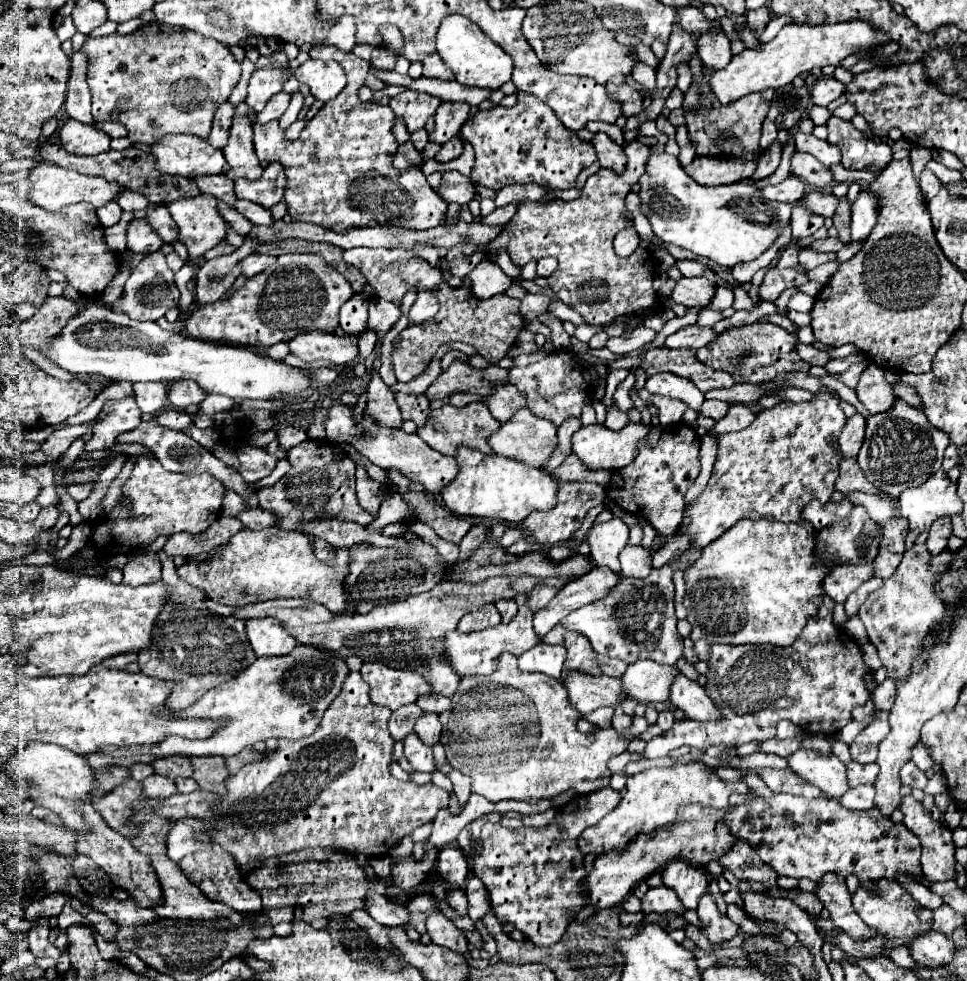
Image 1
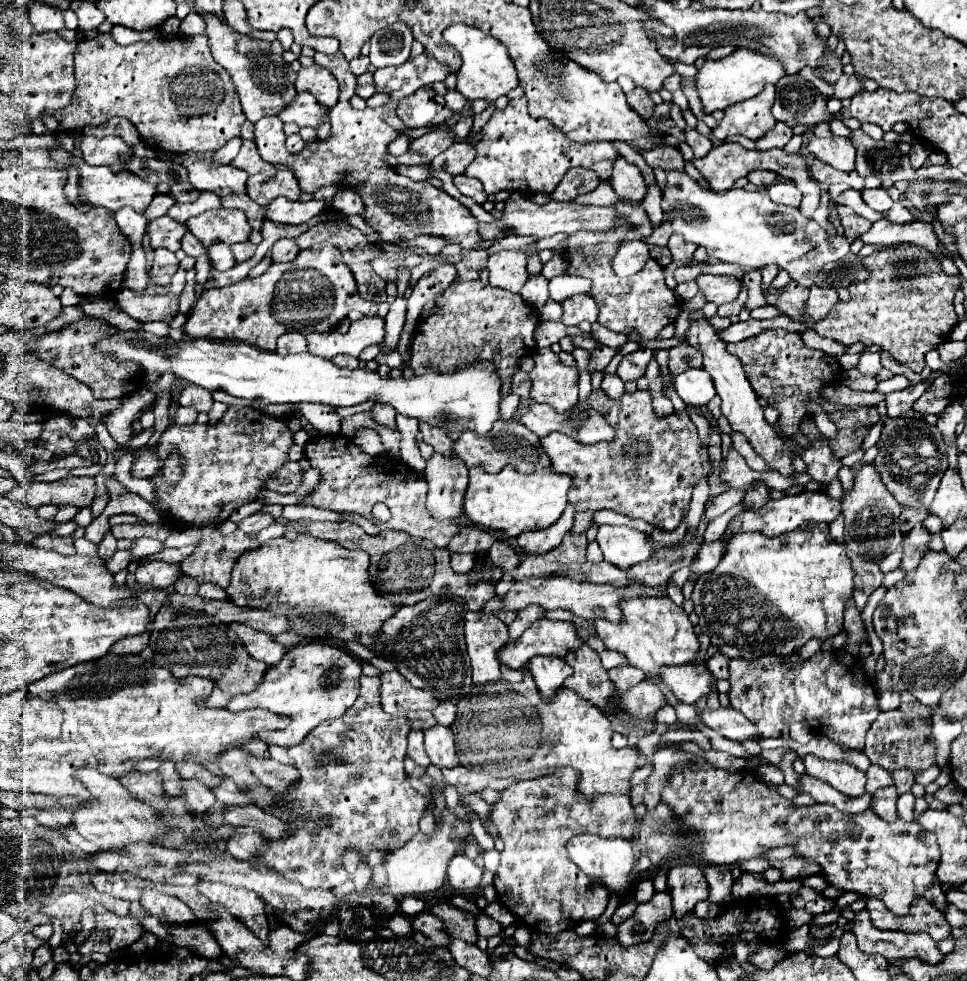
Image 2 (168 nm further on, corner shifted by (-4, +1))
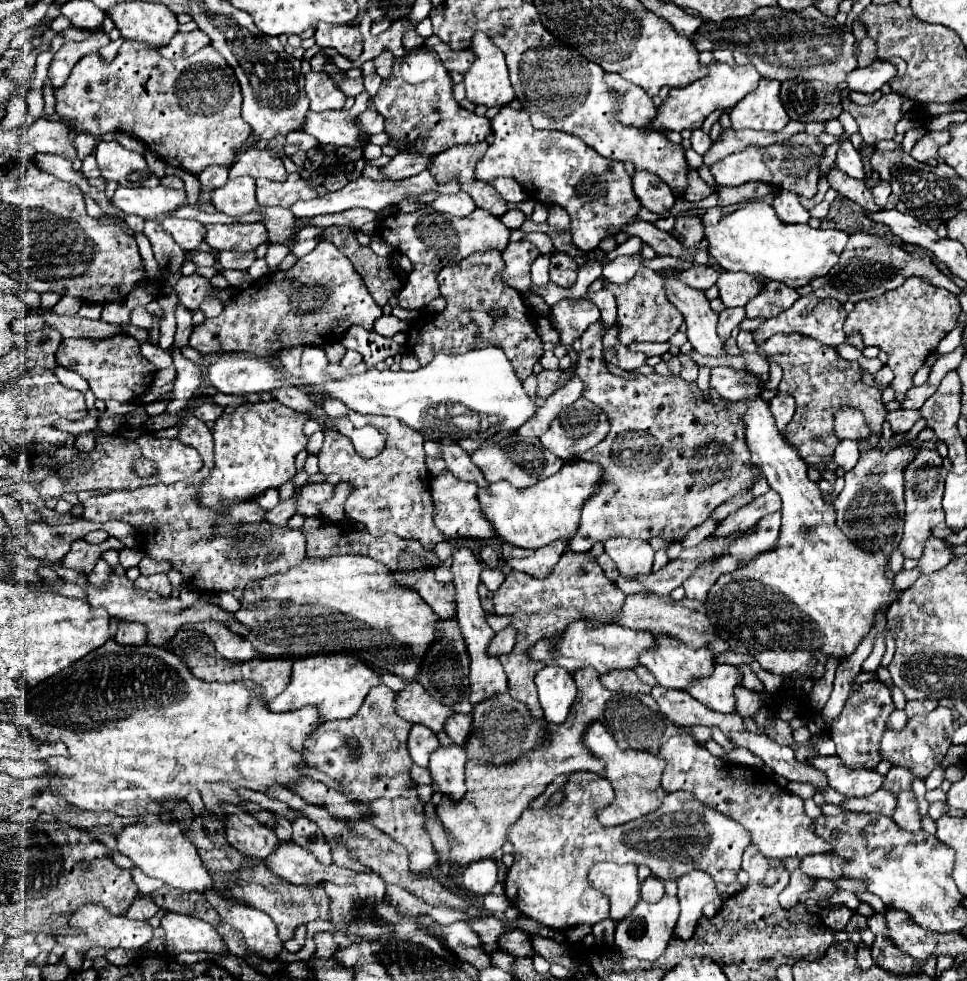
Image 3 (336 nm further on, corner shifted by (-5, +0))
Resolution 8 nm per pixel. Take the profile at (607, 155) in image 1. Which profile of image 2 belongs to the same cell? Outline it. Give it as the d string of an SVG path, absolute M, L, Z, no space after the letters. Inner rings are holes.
M621 156L613 166L611 186L621 198L627 198L627 200L643 200L647 194L647 184L639 168L625 162Z

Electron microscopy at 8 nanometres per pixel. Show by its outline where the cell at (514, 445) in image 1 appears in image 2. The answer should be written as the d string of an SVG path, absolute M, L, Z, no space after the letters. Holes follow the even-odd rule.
M601 388L591 390L587 402L591 406L603 408L603 412L613 414L613 428L615 438L611 442L599 442L599 444L575 444L569 436L561 432L551 432L549 436L541 438L543 448L547 456L553 462L555 472L565 472L573 476L573 488L569 490L569 502L575 506L575 522L571 528L571 534L581 536L593 526L593 514L597 510L615 510L619 514L625 514L633 520L645 520L655 528L661 530L675 530L679 522L687 516L691 494L695 484L701 478L707 478L711 474L711 458L707 448L699 442L699 434L695 424L691 422L687 412L673 412L669 416L657 416L653 412L653 398L649 390L635 390L635 394L623 394L621 398L613 400L609 398Z

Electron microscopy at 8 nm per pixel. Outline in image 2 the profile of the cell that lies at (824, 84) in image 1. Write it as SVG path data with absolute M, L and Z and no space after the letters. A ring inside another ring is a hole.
M843 74L837 82L835 82L835 98L839 98L839 100L843 100L843 98L853 98L857 92L861 92L863 90L863 84L861 84L861 80L859 80L859 76L857 74L853 74L853 76L847 76L847 74Z

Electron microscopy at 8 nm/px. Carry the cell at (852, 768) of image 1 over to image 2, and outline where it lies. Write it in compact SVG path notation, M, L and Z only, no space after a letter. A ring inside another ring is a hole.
M871 766L869 770L867 770L867 792L875 792L875 790L879 790L879 788L887 788L887 786L891 786L893 784L893 776L891 776L891 772L887 772L885 768L881 768L881 766Z

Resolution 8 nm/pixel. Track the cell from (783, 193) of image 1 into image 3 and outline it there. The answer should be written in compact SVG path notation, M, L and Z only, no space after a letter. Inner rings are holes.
M780 191L772 199L772 207L784 223L808 223L810 219L810 213L802 207L798 195L790 191Z

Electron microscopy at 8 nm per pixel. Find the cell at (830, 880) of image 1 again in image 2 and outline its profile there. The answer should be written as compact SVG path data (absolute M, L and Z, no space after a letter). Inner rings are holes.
M867 910L855 914L853 934L857 936L859 950L865 954L881 954L887 960L919 958L928 964L937 964L943 960L943 954L937 944L933 945L931 936L877 930Z

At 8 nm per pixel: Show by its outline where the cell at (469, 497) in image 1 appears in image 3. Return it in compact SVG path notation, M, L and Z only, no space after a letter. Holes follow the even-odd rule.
M578 459L564 463L564 467L554 477L538 481L538 485L526 489L514 489L514 485L508 481L492 483L488 489L478 491L478 501L482 505L482 513L492 523L496 537L502 543L536 549L548 545L554 539L570 539L576 533L580 507L594 493L594 485L600 477L602 469L596 463Z

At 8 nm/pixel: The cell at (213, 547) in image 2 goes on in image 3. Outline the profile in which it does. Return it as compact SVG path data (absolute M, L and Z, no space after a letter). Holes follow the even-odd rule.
M194 415L180 421L178 441L198 449L202 455L202 469L186 481L174 485L150 485L136 489L108 491L104 495L92 495L84 501L84 517L96 523L118 519L137 528L145 537L144 552L155 560L170 561L186 581L194 579L196 589L204 591L230 591L234 597L242 597L242 589L252 579L268 577L270 573L286 571L306 557L306 537L300 529L266 529L264 509L256 501L246 501L232 509L202 509L196 501L198 483L208 477L208 469L214 465L214 443L210 429Z

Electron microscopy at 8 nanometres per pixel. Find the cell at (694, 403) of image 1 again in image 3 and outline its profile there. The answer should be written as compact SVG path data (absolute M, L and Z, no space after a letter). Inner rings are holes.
M714 367L710 371L710 389L714 389L720 397L728 399L728 401L740 401L744 397L756 397L762 391L762 383L756 377L750 377L746 371L742 371L742 377L748 381L746 387L738 385L740 373L736 373L734 369L726 369L726 367Z

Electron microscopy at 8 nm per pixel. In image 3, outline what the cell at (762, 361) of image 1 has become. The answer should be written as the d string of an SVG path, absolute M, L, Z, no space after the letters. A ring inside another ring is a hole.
M776 333L760 345L760 353L768 359L768 363L778 363L784 371L778 393L788 393L796 399L794 421L788 423L784 437L792 447L796 447L806 465L812 467L818 463L828 463L834 457L834 449L840 443L834 433L834 413L844 407L862 411L866 423L874 425L874 437L868 437L866 443L880 445L882 421L886 419L888 411L884 409L882 393L876 387L868 387L860 381L862 371L858 373L856 361L846 361L834 351L834 347L826 347L798 333Z

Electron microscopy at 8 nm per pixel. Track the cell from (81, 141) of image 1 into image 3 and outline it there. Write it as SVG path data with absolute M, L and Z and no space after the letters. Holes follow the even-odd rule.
M100 141L94 149L94 157L104 179L112 179L126 187L156 187L160 183L140 153L128 151L116 141Z

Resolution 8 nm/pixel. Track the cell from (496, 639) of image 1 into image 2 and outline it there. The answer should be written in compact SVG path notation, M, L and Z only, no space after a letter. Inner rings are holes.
M544 618L531 624L517 642L507 644L501 650L499 660L513 670L521 670L533 656L565 658L569 652L577 650L583 644L585 642L577 634L573 622Z

